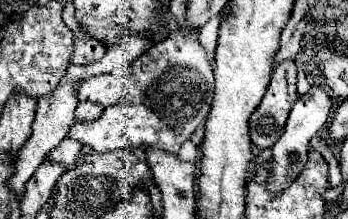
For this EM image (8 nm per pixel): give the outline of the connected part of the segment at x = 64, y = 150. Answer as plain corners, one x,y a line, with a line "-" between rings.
63,138
61,142
59,142
59,146
55,148
55,150
51,150
51,158
55,160
55,162
61,162
63,166
69,166
69,164
73,164
75,162
75,158
79,156
79,150
81,150
81,142
77,142
77,140
73,140
73,138

